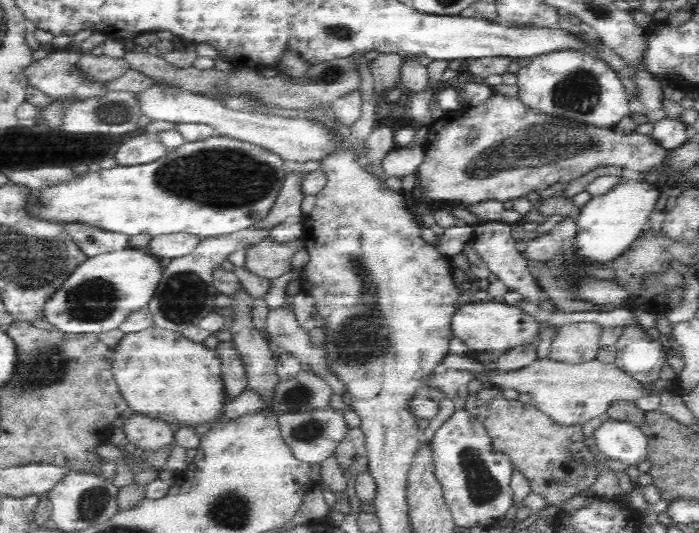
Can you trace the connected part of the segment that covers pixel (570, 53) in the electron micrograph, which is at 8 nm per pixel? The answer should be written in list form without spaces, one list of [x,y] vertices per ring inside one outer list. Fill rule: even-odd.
[[[568,49],[555,50],[548,54],[532,57],[528,66],[517,68],[518,94],[517,97],[528,107],[542,113],[556,115],[568,119],[580,121],[594,127],[616,127],[616,124],[632,113],[629,109],[631,97],[622,85],[618,74],[608,66],[608,63],[600,60],[596,55],[584,51]]]

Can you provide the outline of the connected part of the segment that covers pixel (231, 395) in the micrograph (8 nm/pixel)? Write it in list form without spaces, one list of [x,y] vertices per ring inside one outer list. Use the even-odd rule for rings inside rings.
[[[222,341],[215,349],[218,363],[221,365],[224,399],[232,401],[241,392],[248,389],[244,362],[233,341]]]

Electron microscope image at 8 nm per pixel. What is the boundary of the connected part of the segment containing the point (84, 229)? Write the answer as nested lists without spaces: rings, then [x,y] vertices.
[[[66,222],[64,230],[72,238],[87,258],[97,254],[128,248],[128,237],[112,231],[103,231],[96,226],[84,225],[82,222]]]

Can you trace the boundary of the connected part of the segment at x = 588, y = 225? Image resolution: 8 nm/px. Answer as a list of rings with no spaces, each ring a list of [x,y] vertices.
[[[622,179],[606,194],[592,197],[581,208],[577,219],[577,233],[573,239],[577,256],[607,266],[637,239],[642,229],[650,225],[652,212],[662,202],[662,194],[658,188],[644,180]]]

